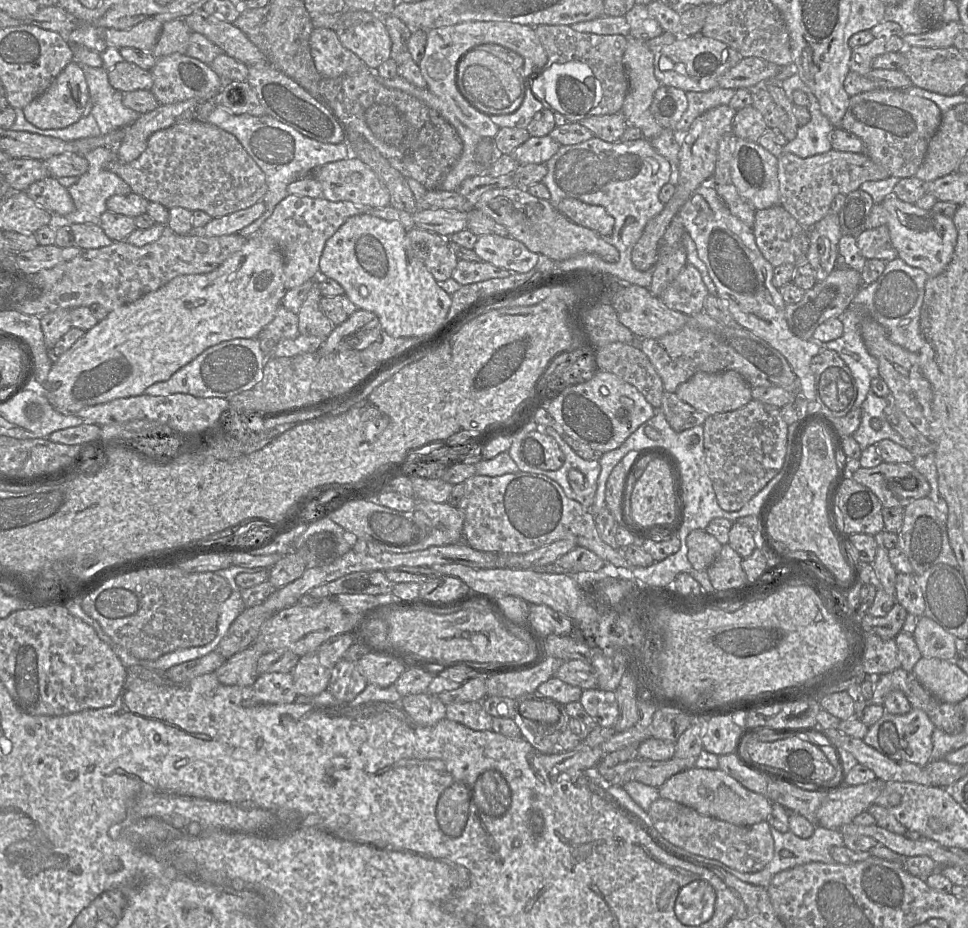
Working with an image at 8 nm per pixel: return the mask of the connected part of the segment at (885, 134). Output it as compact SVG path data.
M878 87L871 91L850 96L849 105L842 119L840 128L858 136L863 144L864 151L872 161L884 167L890 175L898 178L915 176L925 158L928 144L940 126L942 112L929 99L915 96L904 90L895 90Z

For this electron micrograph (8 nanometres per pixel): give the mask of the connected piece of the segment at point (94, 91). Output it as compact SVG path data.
M83 65L82 69L89 91L84 115L91 114L94 117L102 135L127 127L139 118L138 112L124 106L123 93L110 85L103 67Z

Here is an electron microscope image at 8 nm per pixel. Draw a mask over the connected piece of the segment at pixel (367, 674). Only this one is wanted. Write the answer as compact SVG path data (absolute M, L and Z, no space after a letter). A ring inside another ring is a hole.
M373 652L366 653L357 663L367 684L371 683L383 688L394 684L407 669L397 659Z

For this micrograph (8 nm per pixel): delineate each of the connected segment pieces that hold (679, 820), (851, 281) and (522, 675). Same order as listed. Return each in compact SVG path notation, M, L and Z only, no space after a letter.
M661 797L651 804L647 812L654 830L675 849L718 860L739 872L760 871L774 855L774 840L767 821L738 826L701 815L688 806Z
M838 265L826 279L817 281L811 289L806 290L801 301L786 304L785 317L790 330L803 340L813 340L816 328L830 318L839 318L862 285L860 272L846 265Z
M547 656L542 663L531 669L488 676L485 681L487 696L516 699L521 695L533 693L537 690L539 685L554 677L564 662L563 659Z

